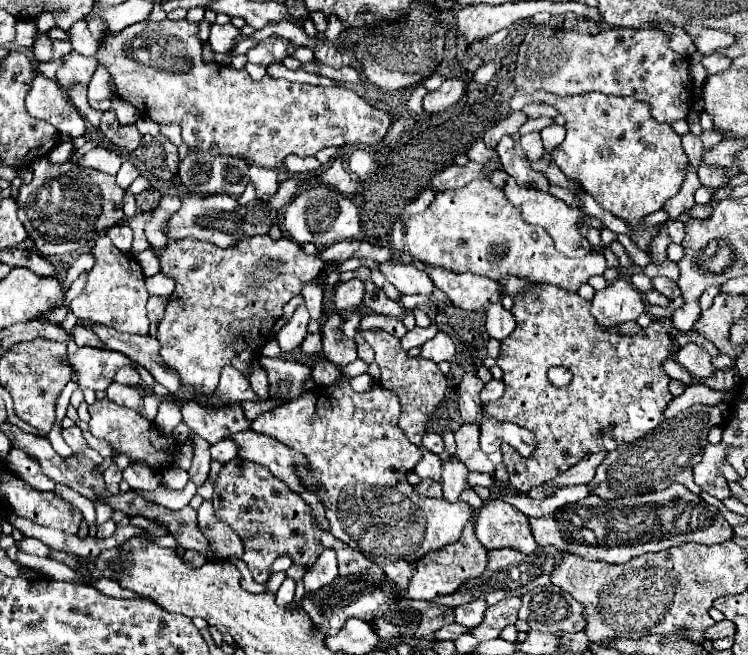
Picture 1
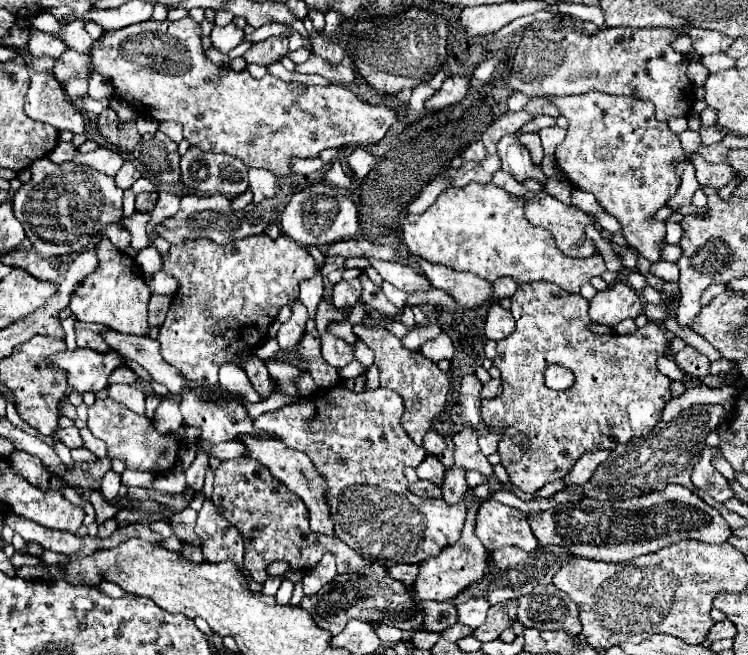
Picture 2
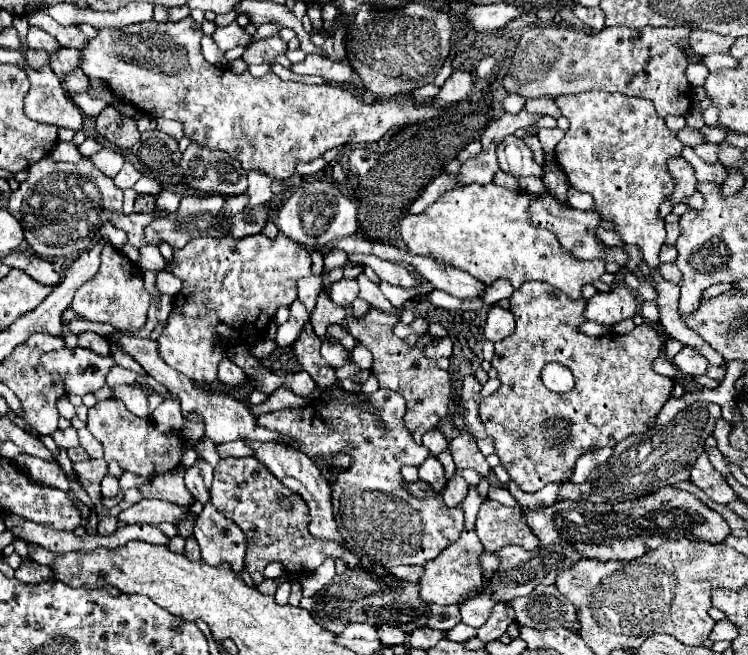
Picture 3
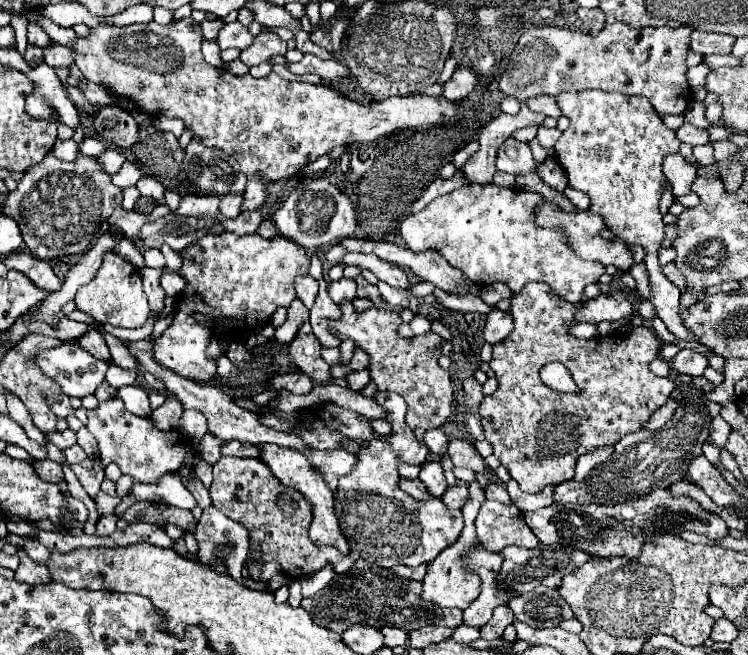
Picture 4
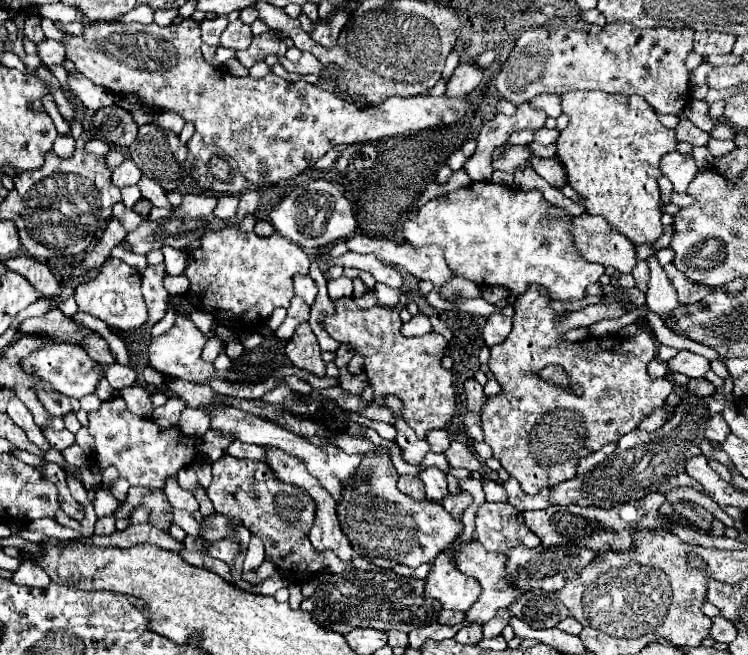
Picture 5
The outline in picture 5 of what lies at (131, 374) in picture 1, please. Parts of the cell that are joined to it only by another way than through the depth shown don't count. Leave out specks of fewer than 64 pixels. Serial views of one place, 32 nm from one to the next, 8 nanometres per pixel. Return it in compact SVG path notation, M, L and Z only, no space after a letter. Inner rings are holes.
M110 366L108 368L108 374L104 374L106 376L106 380L110 382L110 386L114 388L114 390L122 390L122 388L128 388L128 386L132 386L134 384L134 374L132 374L132 370L128 370L128 368L124 368L124 366Z

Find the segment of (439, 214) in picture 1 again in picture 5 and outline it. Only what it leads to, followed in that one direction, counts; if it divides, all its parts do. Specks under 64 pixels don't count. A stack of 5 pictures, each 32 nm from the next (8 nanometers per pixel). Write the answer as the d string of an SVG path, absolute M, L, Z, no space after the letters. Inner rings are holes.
M472 182L456 192L428 200L418 218L404 224L404 238L414 246L440 246L444 250L448 268L452 268L456 276L468 278L478 286L502 286L510 290L510 294L518 296L526 292L530 284L540 284L546 286L546 294L552 300L580 300L586 296L586 288L598 282L598 278L604 274L604 266L588 262L580 256L566 222L570 222L570 214L564 208L546 202L540 190L524 192L494 182Z

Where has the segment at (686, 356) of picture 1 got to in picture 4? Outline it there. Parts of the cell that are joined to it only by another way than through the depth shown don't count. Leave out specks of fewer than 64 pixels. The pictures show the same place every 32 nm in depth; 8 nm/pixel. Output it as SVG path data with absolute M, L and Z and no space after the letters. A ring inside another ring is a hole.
M680 350L672 358L672 370L680 372L680 374L688 374L688 376L702 376L708 365L706 356L696 354L692 350Z

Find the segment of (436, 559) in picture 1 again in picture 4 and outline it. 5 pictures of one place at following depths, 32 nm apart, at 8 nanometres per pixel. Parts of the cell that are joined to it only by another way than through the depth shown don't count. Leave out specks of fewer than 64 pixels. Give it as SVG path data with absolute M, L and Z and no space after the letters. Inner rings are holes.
M476 480L468 482L468 492L470 492L470 500L464 506L464 530L462 530L460 538L452 546L448 546L444 552L440 552L436 556L436 560L432 560L432 564L428 564L428 572L426 572L424 582L422 582L424 584L424 600L434 600L442 608L460 608L460 610L464 610L480 594L480 578L476 574L466 572L464 568L460 568L460 556L464 556L464 548L468 548L468 544L478 544L476 530L474 530L474 518L478 514L478 508L484 502L484 490Z

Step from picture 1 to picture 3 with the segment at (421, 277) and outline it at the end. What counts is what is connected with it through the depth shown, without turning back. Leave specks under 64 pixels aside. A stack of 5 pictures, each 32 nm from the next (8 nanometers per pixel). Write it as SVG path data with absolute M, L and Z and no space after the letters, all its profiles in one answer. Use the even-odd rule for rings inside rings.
M354 254L354 256L348 256L348 262L354 262L354 264L360 264L362 268L372 268L380 280L392 284L392 286L400 286L400 288L414 288L418 282L422 280L416 280L402 264L392 264L392 262L386 262L386 260L380 260L378 256L364 256L364 254Z

